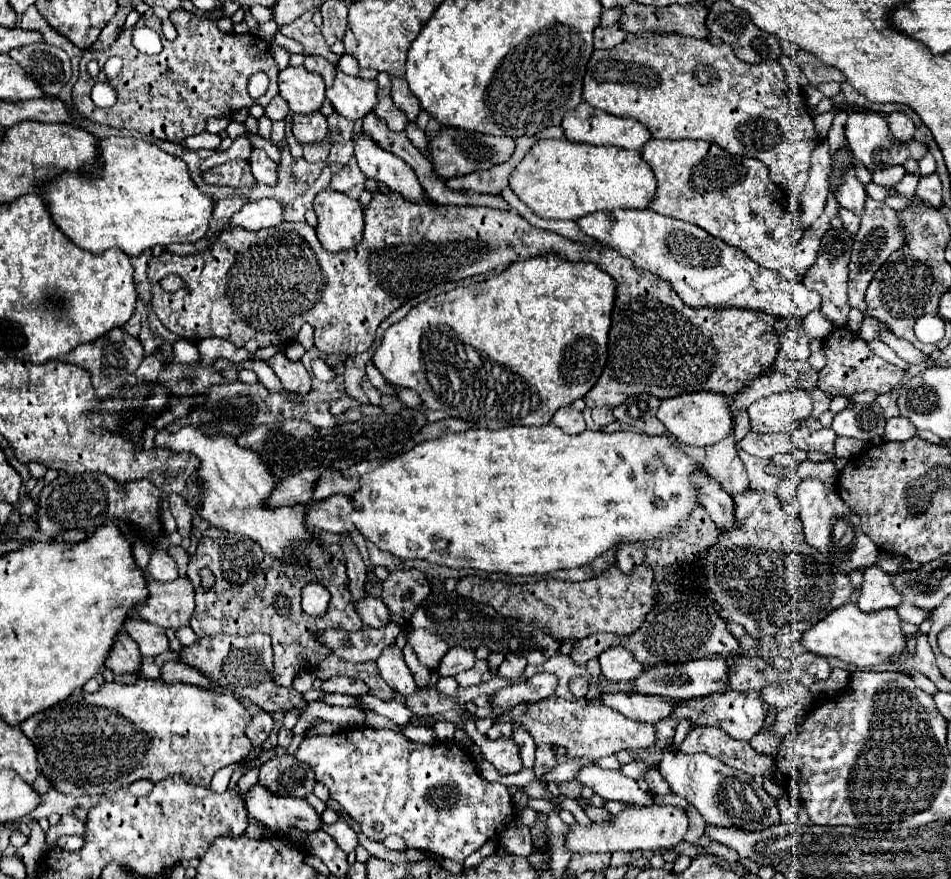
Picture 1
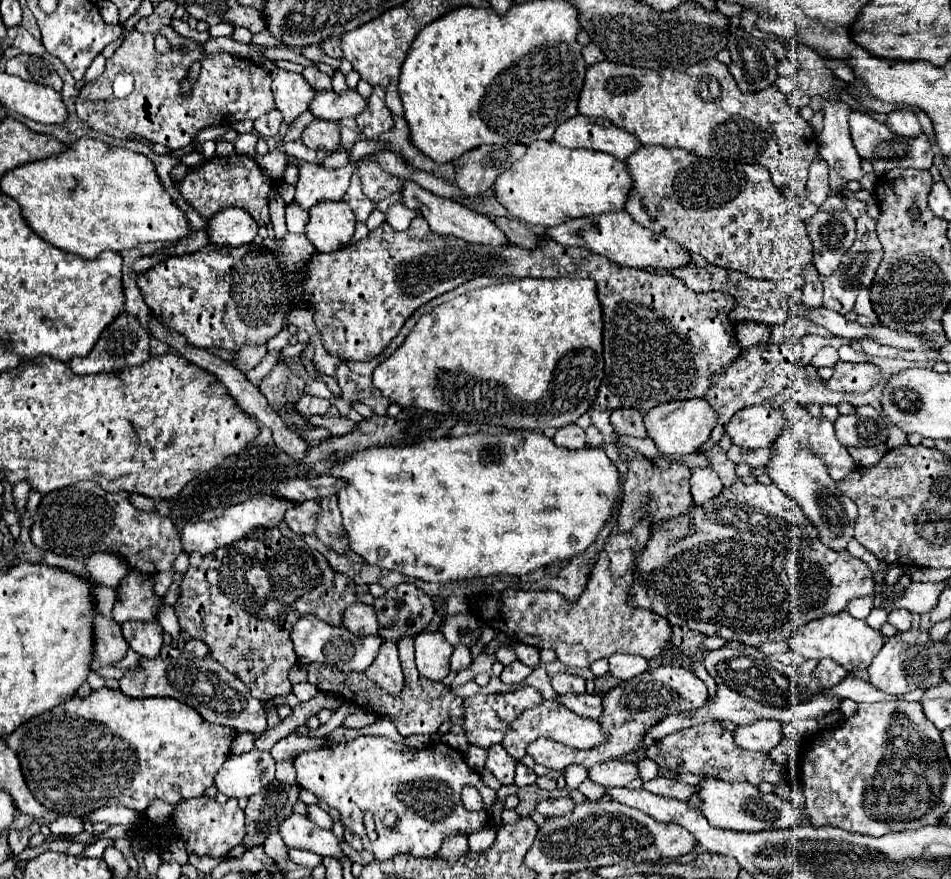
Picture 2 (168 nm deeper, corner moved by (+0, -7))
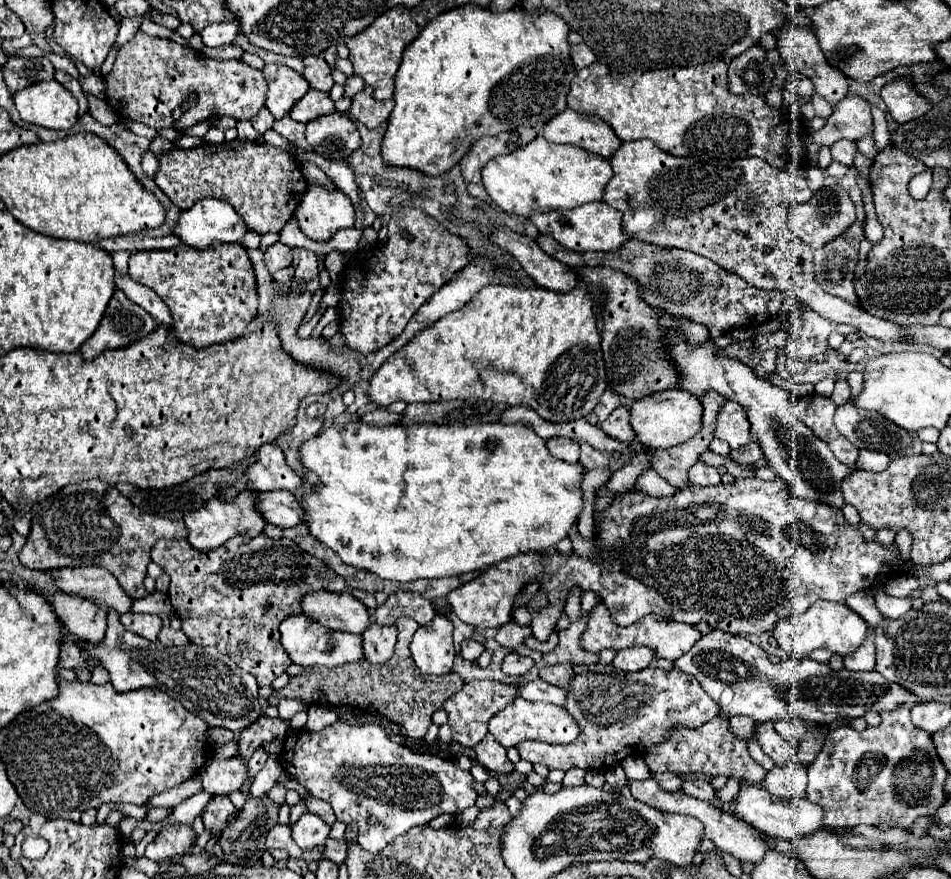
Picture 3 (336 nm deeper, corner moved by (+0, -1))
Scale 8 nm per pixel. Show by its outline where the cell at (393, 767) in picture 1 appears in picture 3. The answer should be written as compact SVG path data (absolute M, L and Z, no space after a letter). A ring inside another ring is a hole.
M339 720L335 726L321 732L293 732L285 740L279 762L287 774L291 774L297 782L309 788L311 796L329 802L339 822L355 822L359 826L357 842L371 854L381 852L395 836L405 834L413 826L427 826L433 818L441 814L461 814L465 808L475 806L479 798L477 790L473 788L475 778L469 770L457 768L451 756L431 754L397 744L379 724L351 726ZM369 814L377 818L375 824L367 822Z

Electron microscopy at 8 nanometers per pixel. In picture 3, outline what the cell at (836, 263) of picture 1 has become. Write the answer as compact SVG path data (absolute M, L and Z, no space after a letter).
M839 186L823 188L813 194L811 202L793 206L789 210L789 228L799 238L803 238L811 248L821 248L827 242L833 242L833 238L839 238L841 234L845 234L845 230L849 230L849 226L853 226L853 222L855 222L855 206L849 200L847 192Z

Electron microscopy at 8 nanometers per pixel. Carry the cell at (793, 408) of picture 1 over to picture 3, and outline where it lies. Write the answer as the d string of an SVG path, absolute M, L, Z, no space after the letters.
M727 402L717 414L715 438L725 440L731 448L741 448L749 438L749 420L745 418L745 408L737 406L737 402Z

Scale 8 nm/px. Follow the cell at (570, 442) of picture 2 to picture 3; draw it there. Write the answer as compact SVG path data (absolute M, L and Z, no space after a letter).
M557 436L557 438L549 438L547 440L547 450L565 462L577 462L579 460L579 444L571 438L565 436Z

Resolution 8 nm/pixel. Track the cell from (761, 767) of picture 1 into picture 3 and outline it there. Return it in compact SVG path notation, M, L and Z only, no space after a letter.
M717 714L699 728L675 726L673 730L669 730L669 736L663 742L653 744L643 754L643 760L651 772L673 772L673 774L693 772L705 776L723 774L723 776L743 778L749 784L759 784L767 776L767 770L749 756L747 742L729 732L729 720L721 714Z

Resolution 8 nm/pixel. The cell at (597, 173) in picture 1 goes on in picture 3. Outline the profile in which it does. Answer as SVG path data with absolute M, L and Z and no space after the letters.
M537 136L521 150L507 156L497 156L481 170L483 186L489 198L505 212L519 216L533 216L551 210L577 208L587 202L603 200L603 190L613 178L613 168L607 158L581 150L569 144L553 144Z

